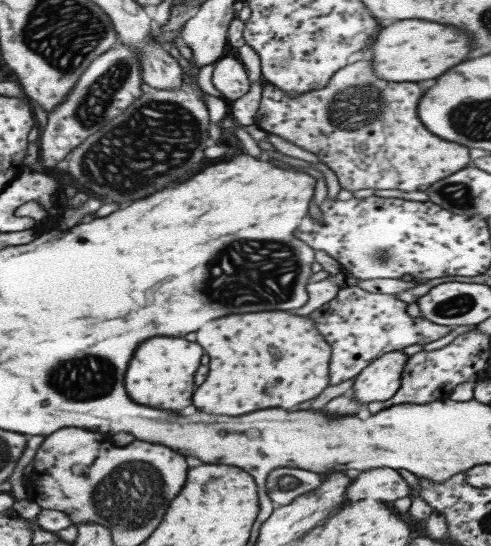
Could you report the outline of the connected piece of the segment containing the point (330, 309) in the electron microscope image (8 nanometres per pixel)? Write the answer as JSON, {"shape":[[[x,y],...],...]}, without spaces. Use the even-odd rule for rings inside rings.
{"shape":[[[343,286],[326,303],[308,315],[318,333],[331,347],[329,359],[329,385],[352,379],[371,361],[389,351],[401,350],[408,345],[424,345],[444,337],[452,326],[438,325],[424,318],[410,317],[406,314],[406,303],[394,294],[373,294],[356,286]]]}

